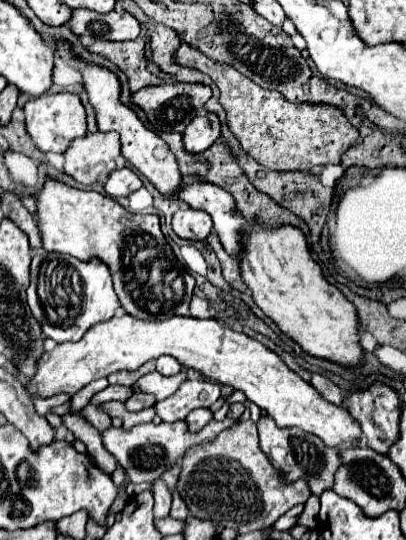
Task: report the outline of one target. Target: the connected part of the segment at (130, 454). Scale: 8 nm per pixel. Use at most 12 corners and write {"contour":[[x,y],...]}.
{"contour":[[239,421],[107,429],[105,449],[131,483],[159,479],[191,447]]}

